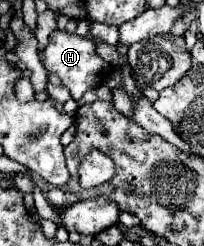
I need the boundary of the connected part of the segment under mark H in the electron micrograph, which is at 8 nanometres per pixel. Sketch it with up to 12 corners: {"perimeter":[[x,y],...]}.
{"perimeter":[[56,29],[44,67],[74,101],[106,83],[108,63],[90,39]]}

